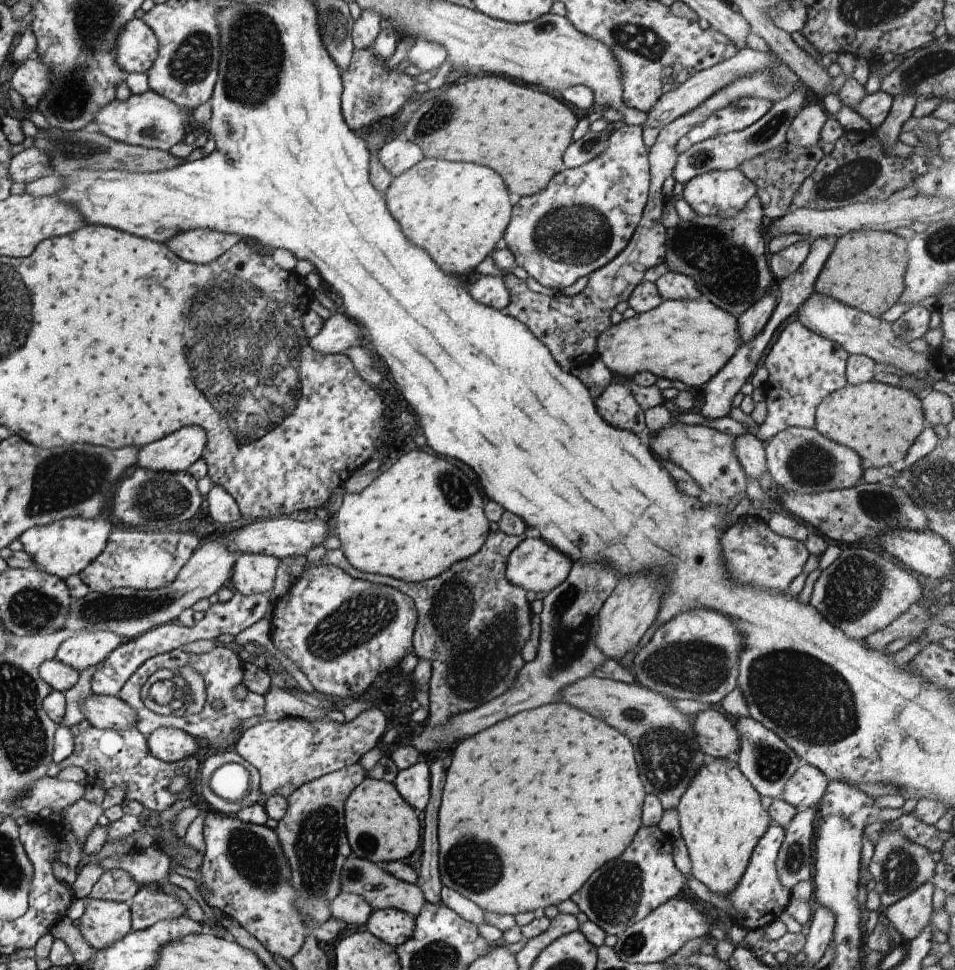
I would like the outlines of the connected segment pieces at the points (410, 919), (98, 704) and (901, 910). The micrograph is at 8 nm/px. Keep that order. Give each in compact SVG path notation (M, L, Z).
M395 908L373 910L366 922L370 933L393 947L404 944L412 936L414 927L415 917Z
M92 693L80 705L84 718L97 729L135 732L137 712L121 697Z
M931 880L924 883L908 896L882 909L882 918L888 920L904 940L910 942L931 923L933 890Z

